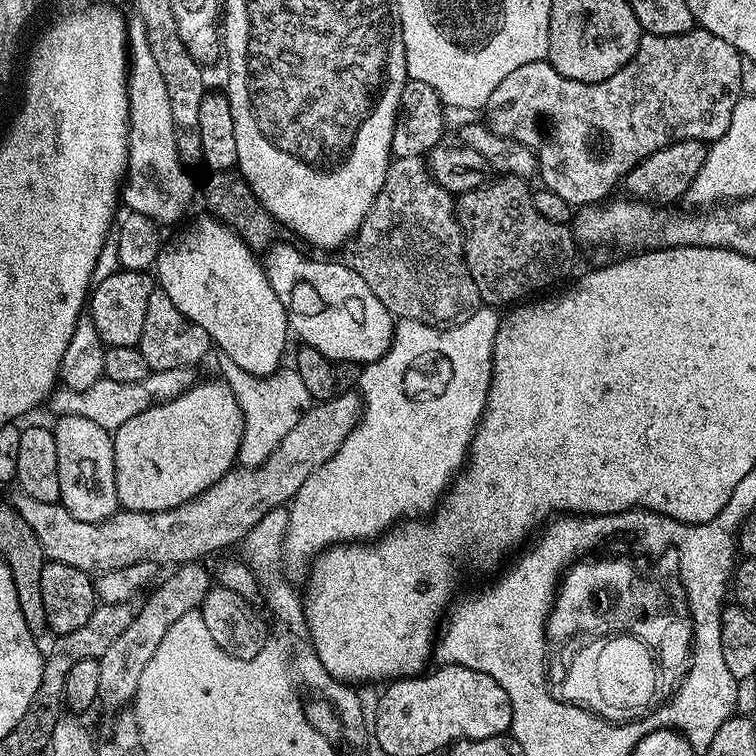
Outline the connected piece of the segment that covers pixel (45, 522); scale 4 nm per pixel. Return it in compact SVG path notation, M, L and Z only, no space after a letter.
M355 391L344 392L330 400L313 403L298 426L278 442L274 454L257 468L233 467L210 490L198 494L190 502L170 510L157 512L125 512L118 510L102 523L82 522L64 509L63 504L38 502L23 494L11 497L16 512L34 530L45 557L66 566L74 566L89 574L113 572L122 566L134 566L138 562L150 562L157 566L179 566L203 561L203 556L220 552L231 544L239 545L248 531L275 508L284 508L298 494L302 482L334 456L338 446L360 421L362 400Z

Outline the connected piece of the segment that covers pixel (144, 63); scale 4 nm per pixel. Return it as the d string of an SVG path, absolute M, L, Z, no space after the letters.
M132 14L127 17L126 27L128 29L128 170L122 181L122 204L123 207L125 204L130 211L137 212L138 215L145 216L156 224L179 225L189 215L188 207L192 204L192 176L184 172L188 170L178 154L174 120L170 115L170 100L166 95L166 82L162 82L162 70L158 70L158 61L148 45L146 26L142 26L140 16Z

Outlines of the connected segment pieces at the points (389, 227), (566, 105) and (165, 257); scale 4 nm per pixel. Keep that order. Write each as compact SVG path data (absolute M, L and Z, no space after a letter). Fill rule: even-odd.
M397 156L388 165L382 190L378 190L374 206L370 206L362 226L356 231L350 264L393 317L433 326L451 326L481 307L478 286L474 286L474 278L470 278L464 261L464 236L456 220L455 201L453 194L435 181L423 157Z
M699 26L677 36L641 35L634 58L630 58L614 78L606 78L597 84L562 78L547 59L526 62L526 66L518 66L518 70L502 78L494 94L490 94L486 124L498 135L517 139L532 148L544 172L556 172L554 190L558 198L573 206L599 204L607 201L608 191L615 184L617 187L624 176L634 170L638 162L654 154L654 150L662 150L679 140L711 142L722 138L730 126L734 106L742 95L743 62L740 51L730 46L730 42ZM596 135L605 140L600 153L592 149L592 136Z
M203 215L197 220L189 219L173 240L168 240L161 246L160 253L156 256L155 283L166 294L166 298L170 298L174 306L178 306L182 315L206 330L209 341L215 347L217 344L225 352L223 355L226 359L234 362L234 366L246 370L251 376L268 376L281 367L280 359L288 344L288 309L280 301L278 294L274 294L272 281L266 278L263 263L258 259L257 253L248 247L248 243L215 216Z

